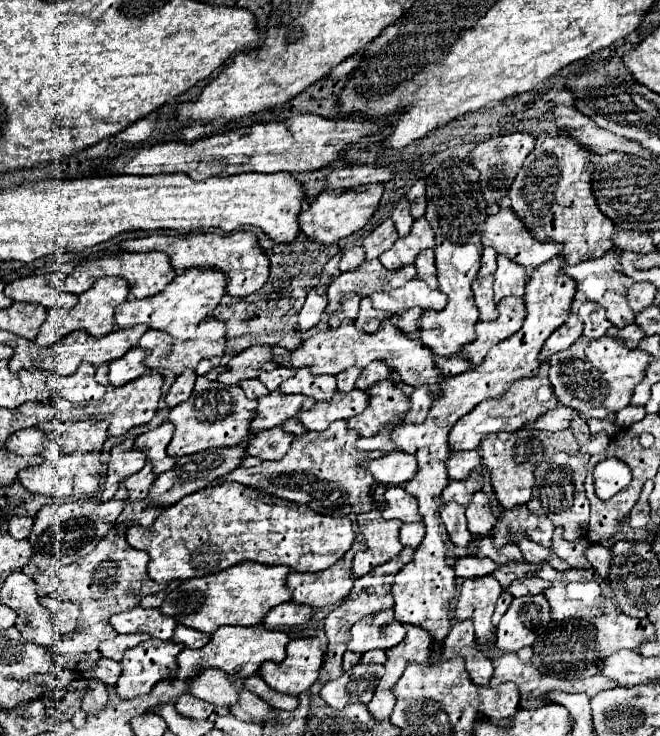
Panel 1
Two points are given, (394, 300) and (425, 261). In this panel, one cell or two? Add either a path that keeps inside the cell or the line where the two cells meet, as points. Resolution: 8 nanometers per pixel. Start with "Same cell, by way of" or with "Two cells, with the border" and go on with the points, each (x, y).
Two cells, with the border (417, 277), (420, 280), (426, 282), (426, 284), (430, 288), (439, 289)

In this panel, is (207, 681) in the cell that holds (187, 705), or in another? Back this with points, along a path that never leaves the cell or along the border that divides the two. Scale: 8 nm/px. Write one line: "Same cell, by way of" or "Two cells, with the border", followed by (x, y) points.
Two cells, with the border (187, 693), (193, 694), (196, 698), (201, 698), (203, 701), (210, 702), (210, 704), (215, 704), (216, 706), (221, 707), (229, 707)

